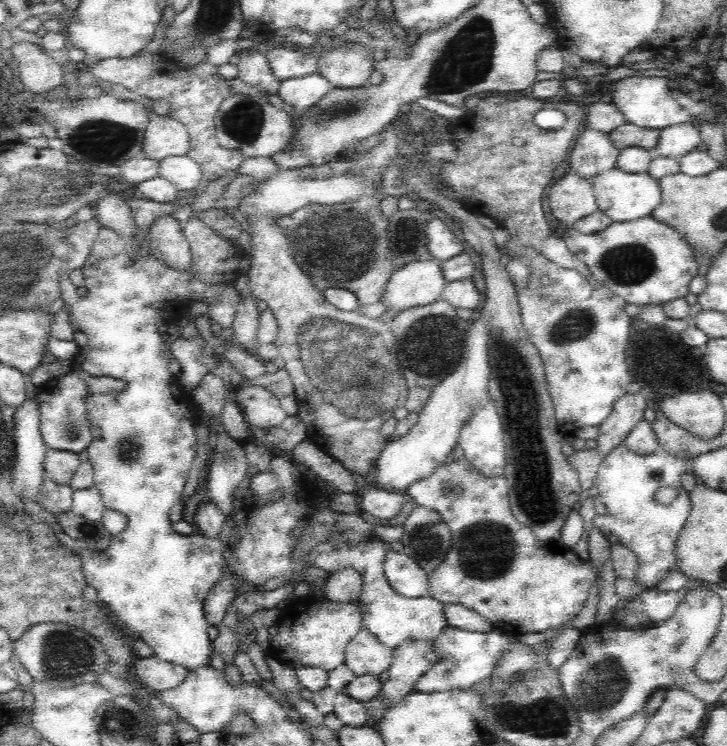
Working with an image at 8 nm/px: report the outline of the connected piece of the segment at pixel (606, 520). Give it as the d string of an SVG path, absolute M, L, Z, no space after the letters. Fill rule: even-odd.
M623 445L614 448L606 457L603 458L602 465L598 469L595 486L598 487L598 499L605 504L608 514L596 516L594 525L603 530L603 534L613 541L618 541L628 548L632 549L638 555L638 578L640 582L647 586L654 586L665 578L667 572L676 568L675 544L680 530L686 524L690 512L689 492L681 485L681 474L690 470L690 461L684 457L674 457L674 455L665 454L661 451L655 454L640 455L628 451ZM660 486L669 486L677 490L677 499L668 503L661 504L654 499L654 492Z

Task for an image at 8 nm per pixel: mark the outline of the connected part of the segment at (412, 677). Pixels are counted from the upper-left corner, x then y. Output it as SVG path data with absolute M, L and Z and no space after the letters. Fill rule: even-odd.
M409 639L393 648L389 678L382 684L388 707L413 691L414 683L438 662L432 639Z

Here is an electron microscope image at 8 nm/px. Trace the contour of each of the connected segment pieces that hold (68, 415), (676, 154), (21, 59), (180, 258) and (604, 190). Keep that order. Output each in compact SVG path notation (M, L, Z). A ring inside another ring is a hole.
M74 370L61 377L52 377L36 388L36 401L40 407L40 434L47 448L68 450L75 454L87 450L93 439L92 427L86 411L88 396L90 393L87 386L78 378Z
M692 122L670 124L660 130L653 153L679 161L681 156L696 149L700 142L699 130Z
M16 42L12 52L26 89L48 94L59 84L64 84L62 67L40 46L32 42Z
M173 213L159 216L148 228L150 254L166 261L176 269L192 266L191 250L186 240L182 224Z
M615 166L593 177L594 197L599 209L610 216L614 222L630 222L636 218L648 216L660 204L660 184L647 172L644 174L630 174L622 172Z

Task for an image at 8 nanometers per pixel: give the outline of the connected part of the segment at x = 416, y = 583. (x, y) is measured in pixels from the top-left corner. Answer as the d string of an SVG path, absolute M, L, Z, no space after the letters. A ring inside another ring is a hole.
M388 549L384 572L390 586L402 596L418 598L429 596L429 578L426 571L404 551Z

